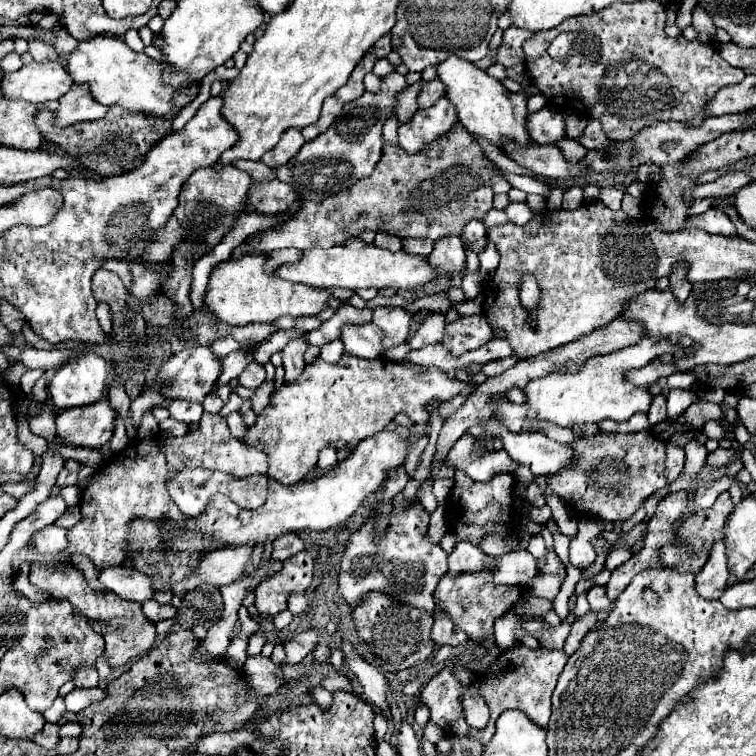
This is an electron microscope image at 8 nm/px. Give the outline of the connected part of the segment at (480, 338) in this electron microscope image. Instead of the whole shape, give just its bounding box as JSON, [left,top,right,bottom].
[443,314,491,356]

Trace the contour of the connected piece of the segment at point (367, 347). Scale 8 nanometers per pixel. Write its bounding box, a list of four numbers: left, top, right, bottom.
[341,322,383,360]

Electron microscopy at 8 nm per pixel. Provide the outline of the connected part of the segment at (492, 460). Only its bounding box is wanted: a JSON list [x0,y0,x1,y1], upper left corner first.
[445,434,517,482]

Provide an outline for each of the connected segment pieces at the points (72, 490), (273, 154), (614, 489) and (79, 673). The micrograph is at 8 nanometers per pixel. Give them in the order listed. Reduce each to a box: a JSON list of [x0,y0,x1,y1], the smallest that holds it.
[[60,486,81,506],[261,128,305,168],[545,432,669,522],[73,667,99,688]]

